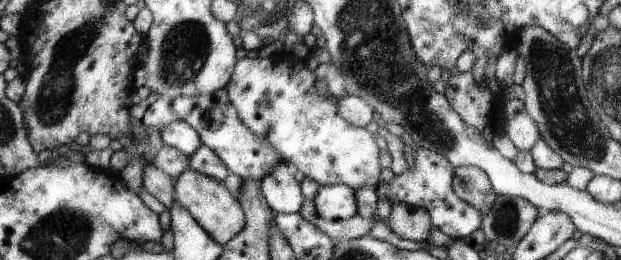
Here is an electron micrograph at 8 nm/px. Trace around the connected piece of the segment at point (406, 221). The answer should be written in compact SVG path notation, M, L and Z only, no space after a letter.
M404 203L391 206L386 222L400 238L414 240L414 242L426 241L430 230L434 229L427 210Z

